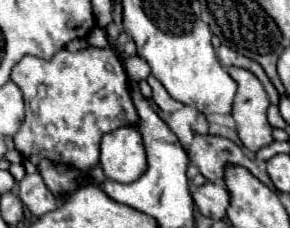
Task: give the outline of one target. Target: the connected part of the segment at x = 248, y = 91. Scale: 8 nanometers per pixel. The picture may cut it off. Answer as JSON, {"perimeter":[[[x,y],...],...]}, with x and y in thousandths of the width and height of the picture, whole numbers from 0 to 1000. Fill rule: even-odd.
{"perimeter":[[[790,294],[783,320],[817,364],[817,417],[803,434],[803,478],[797,478],[817,592],[859,662],[886,671],[900,645],[941,627],[934,601],[941,566],[921,531],[921,469],[934,443],[921,434],[907,373],[879,329],[866,329],[866,311]]]}

